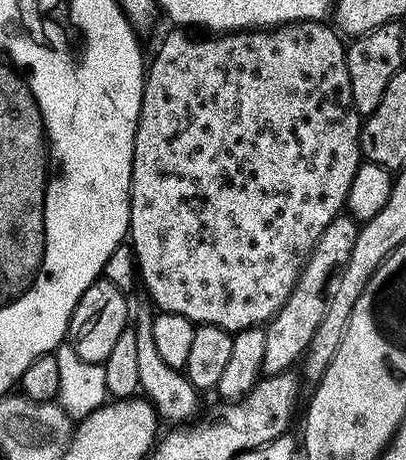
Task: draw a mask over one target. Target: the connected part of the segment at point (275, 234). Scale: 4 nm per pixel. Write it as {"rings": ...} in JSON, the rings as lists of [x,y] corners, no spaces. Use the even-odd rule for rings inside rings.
{"rings":[[[295,21],[264,29],[202,35],[199,41],[189,37],[186,34],[189,32],[174,27],[155,51],[154,62],[149,62],[146,71],[142,110],[134,136],[128,241],[134,246],[141,284],[146,284],[151,299],[159,305],[157,308],[161,312],[184,315],[184,319],[194,322],[195,326],[215,325],[233,334],[242,329],[265,326],[292,295],[296,279],[302,274],[324,227],[345,210],[348,187],[352,187],[352,179],[364,160],[359,141],[364,121],[352,103],[346,45],[343,38],[327,25],[322,21]]]}

